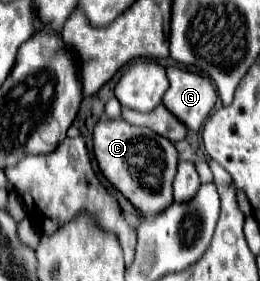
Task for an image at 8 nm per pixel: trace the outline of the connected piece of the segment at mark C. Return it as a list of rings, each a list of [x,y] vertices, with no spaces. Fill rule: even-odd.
[[[100,120],[94,126],[94,156],[108,182],[120,190],[144,216],[160,214],[172,204],[172,180],[178,168],[174,144],[150,128],[132,126],[126,120]]]

